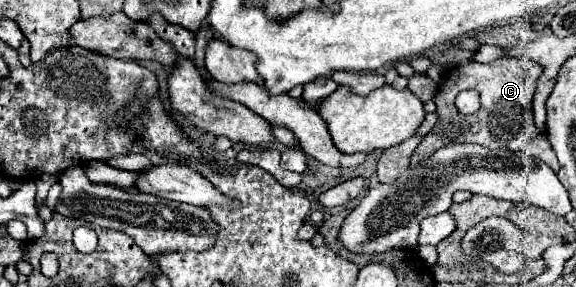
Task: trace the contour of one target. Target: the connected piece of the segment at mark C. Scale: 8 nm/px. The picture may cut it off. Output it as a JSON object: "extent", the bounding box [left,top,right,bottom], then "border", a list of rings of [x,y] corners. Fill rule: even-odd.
{"extent":[411,58,541,166],"border":[[[499,58],[489,64],[469,62],[465,66],[451,68],[443,86],[435,94],[437,124],[415,148],[411,166],[417,166],[419,162],[431,158],[433,152],[449,144],[471,142],[485,148],[521,152],[533,140],[533,136],[537,136],[537,128],[533,124],[533,96],[539,76],[541,66],[525,58]],[[461,90],[477,90],[481,96],[481,108],[471,116],[463,116],[455,108],[455,94]]]}

